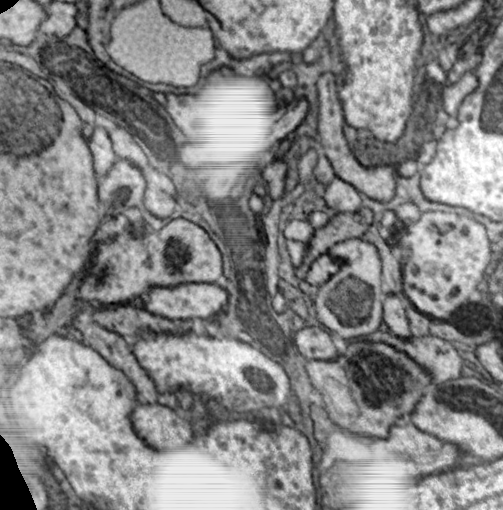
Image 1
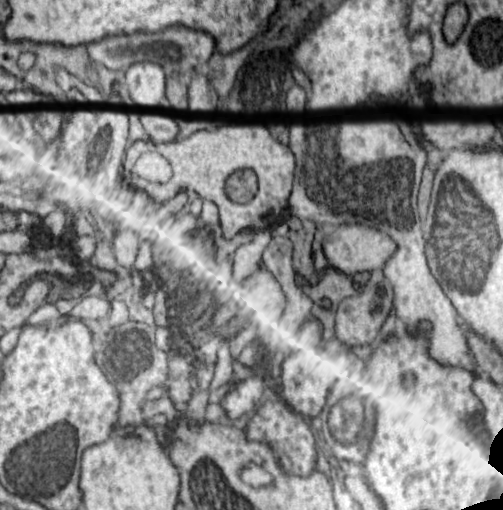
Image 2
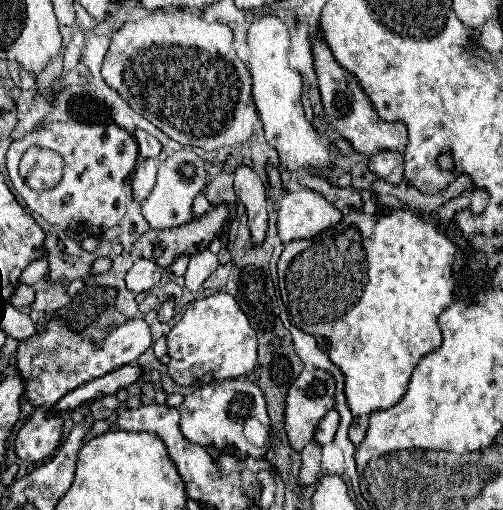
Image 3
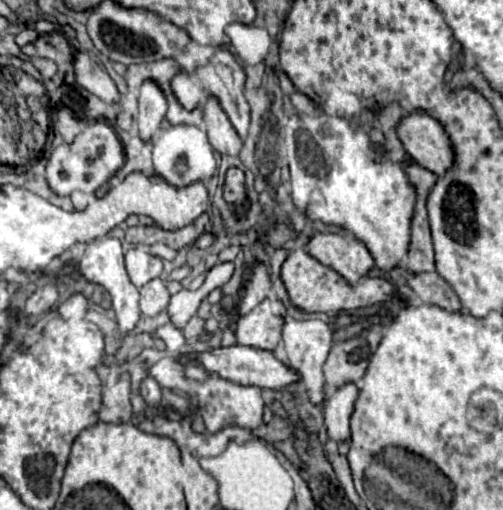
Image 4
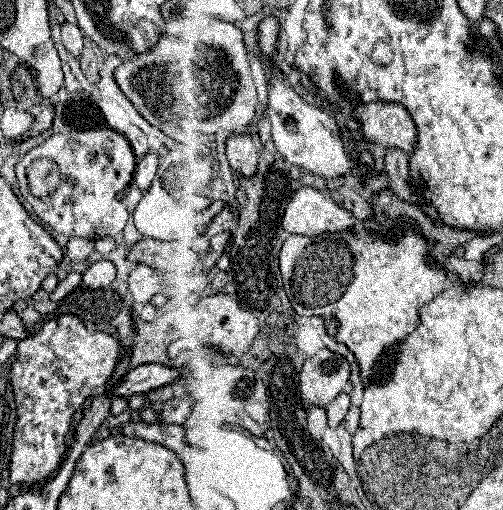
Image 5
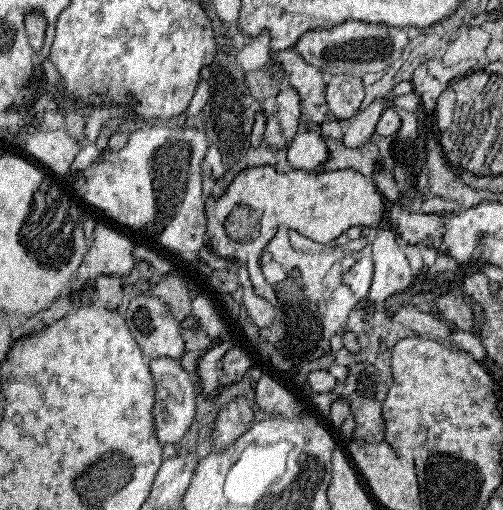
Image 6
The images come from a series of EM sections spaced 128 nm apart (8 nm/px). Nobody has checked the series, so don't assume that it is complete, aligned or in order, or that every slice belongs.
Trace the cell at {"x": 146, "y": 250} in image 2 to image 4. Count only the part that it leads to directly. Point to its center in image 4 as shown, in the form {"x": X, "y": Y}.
{"x": 155, "y": 297}

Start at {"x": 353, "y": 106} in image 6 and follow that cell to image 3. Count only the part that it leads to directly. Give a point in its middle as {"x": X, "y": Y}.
{"x": 146, "y": 175}

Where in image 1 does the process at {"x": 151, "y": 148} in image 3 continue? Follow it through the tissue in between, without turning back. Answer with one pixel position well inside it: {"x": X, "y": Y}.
{"x": 419, "y": 322}

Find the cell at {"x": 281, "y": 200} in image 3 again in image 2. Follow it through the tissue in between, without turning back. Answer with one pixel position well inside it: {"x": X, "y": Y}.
{"x": 353, "y": 250}

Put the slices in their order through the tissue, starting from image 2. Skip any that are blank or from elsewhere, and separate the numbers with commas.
2, 6, 4, 1, 5, 3

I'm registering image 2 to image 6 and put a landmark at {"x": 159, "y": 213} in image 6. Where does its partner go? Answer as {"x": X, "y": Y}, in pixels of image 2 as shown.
{"x": 323, "y": 172}

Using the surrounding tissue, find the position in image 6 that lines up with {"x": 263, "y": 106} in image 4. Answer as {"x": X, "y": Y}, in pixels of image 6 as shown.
{"x": 233, "y": 113}

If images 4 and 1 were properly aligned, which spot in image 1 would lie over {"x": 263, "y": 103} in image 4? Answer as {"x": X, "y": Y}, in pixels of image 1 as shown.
{"x": 307, "y": 397}

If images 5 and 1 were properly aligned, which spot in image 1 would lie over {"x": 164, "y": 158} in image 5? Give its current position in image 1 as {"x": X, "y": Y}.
{"x": 378, "y": 313}

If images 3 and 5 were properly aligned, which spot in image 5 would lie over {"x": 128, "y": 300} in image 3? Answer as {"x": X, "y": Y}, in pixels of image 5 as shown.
{"x": 128, "y": 310}

